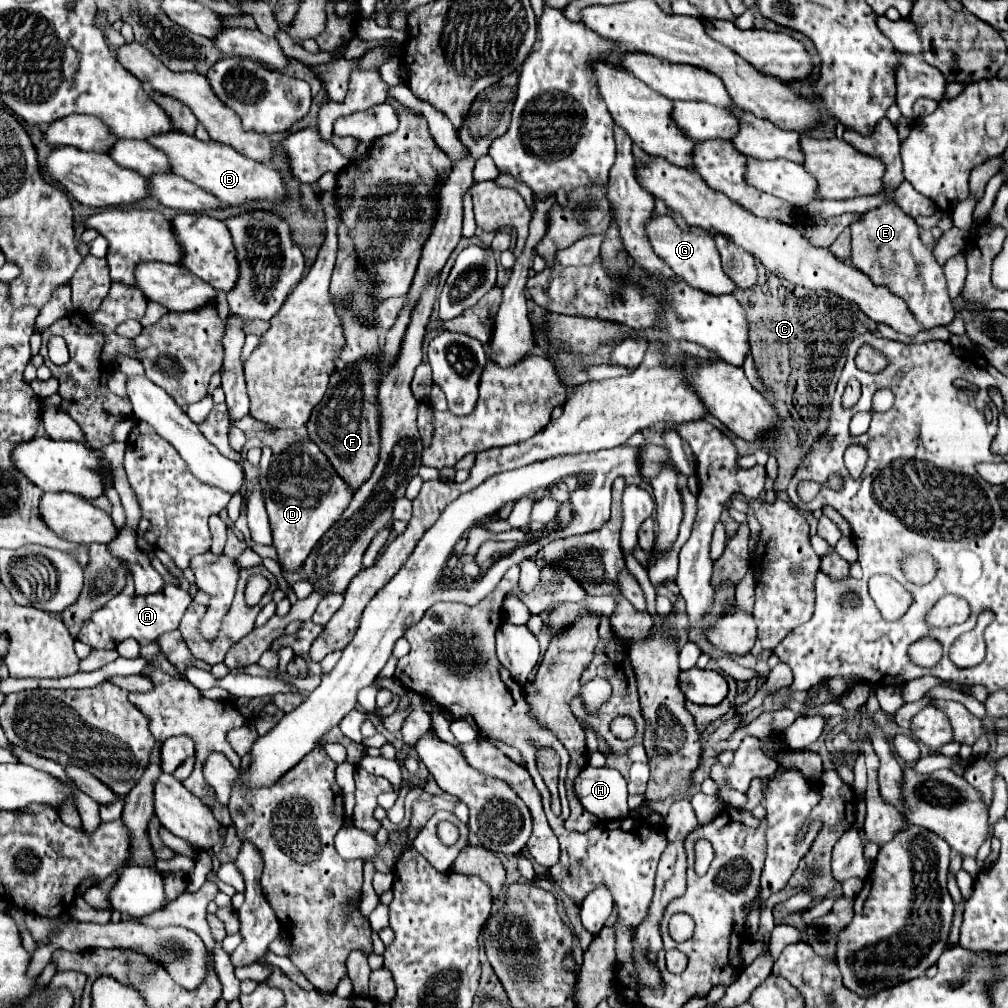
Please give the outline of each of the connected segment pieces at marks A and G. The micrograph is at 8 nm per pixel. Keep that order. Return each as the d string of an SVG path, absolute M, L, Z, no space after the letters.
M121 562L122 566L126 569L126 586L124 590L114 596L104 608L96 610L86 624L82 626L78 640L90 644L96 650L114 650L122 640L126 638L134 638L138 640L140 646L146 646L154 640L158 640L164 632L168 630L176 630L186 608L190 606L190 594L184 592L178 586L166 584L162 588L162 592L154 592L154 594L144 594L144 596L134 596L134 578L132 572L126 562Z
M654 214L646 222L646 236L652 244L652 250L658 254L658 258L666 262L674 270L674 274L684 278L692 288L698 288L708 294L730 294L736 288L736 284L732 284L732 280L722 270L720 254L716 252L716 244L714 244L714 236L708 230L694 228L694 226L690 226L688 230L682 230L672 220L672 216Z

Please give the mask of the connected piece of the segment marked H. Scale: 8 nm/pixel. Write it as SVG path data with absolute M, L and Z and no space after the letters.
M586 766L584 772L580 772L578 778L574 780L574 788L576 788L576 796L582 802L582 806L594 816L598 816L600 820L622 820L624 816L630 814L630 808L626 804L626 798L628 798L626 780L618 770L612 770L608 766L604 768Z

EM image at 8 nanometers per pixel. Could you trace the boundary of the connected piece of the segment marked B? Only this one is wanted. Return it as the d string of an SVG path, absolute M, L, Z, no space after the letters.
M176 130L166 132L164 136L150 136L148 142L168 156L170 170L174 174L186 178L198 188L204 188L206 192L212 192L212 196L216 196L222 204L244 204L248 200L260 198L278 200L286 194L280 174L274 168L238 154L232 146L218 142L200 142L198 138Z

